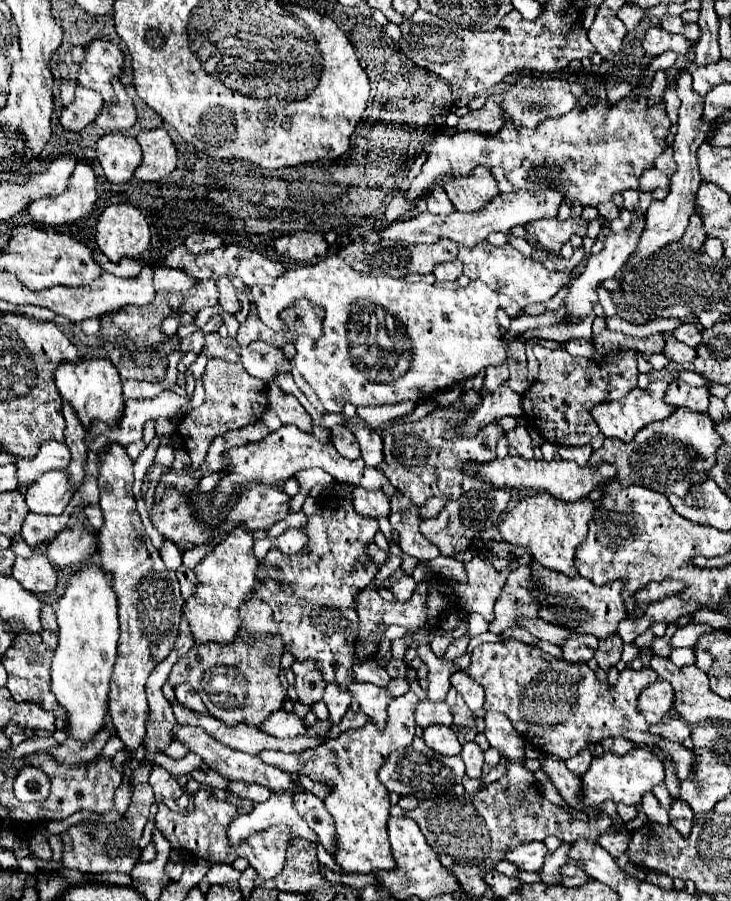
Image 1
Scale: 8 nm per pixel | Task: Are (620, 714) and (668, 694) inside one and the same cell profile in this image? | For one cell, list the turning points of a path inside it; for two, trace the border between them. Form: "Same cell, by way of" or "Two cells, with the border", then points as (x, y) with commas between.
Two cells, with the border (650, 725), (648, 725), (641, 712), (639, 712), (638, 699), (639, 694), (647, 686), (657, 682), (658, 679)

